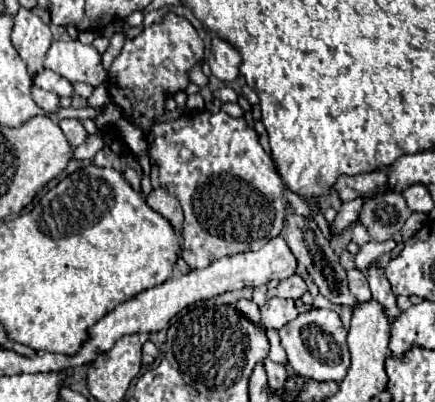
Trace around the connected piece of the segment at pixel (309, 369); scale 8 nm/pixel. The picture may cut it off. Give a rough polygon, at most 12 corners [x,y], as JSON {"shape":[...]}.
{"shape":[[332,309],[300,313],[280,331],[288,365],[316,381],[342,381],[346,329]]}

